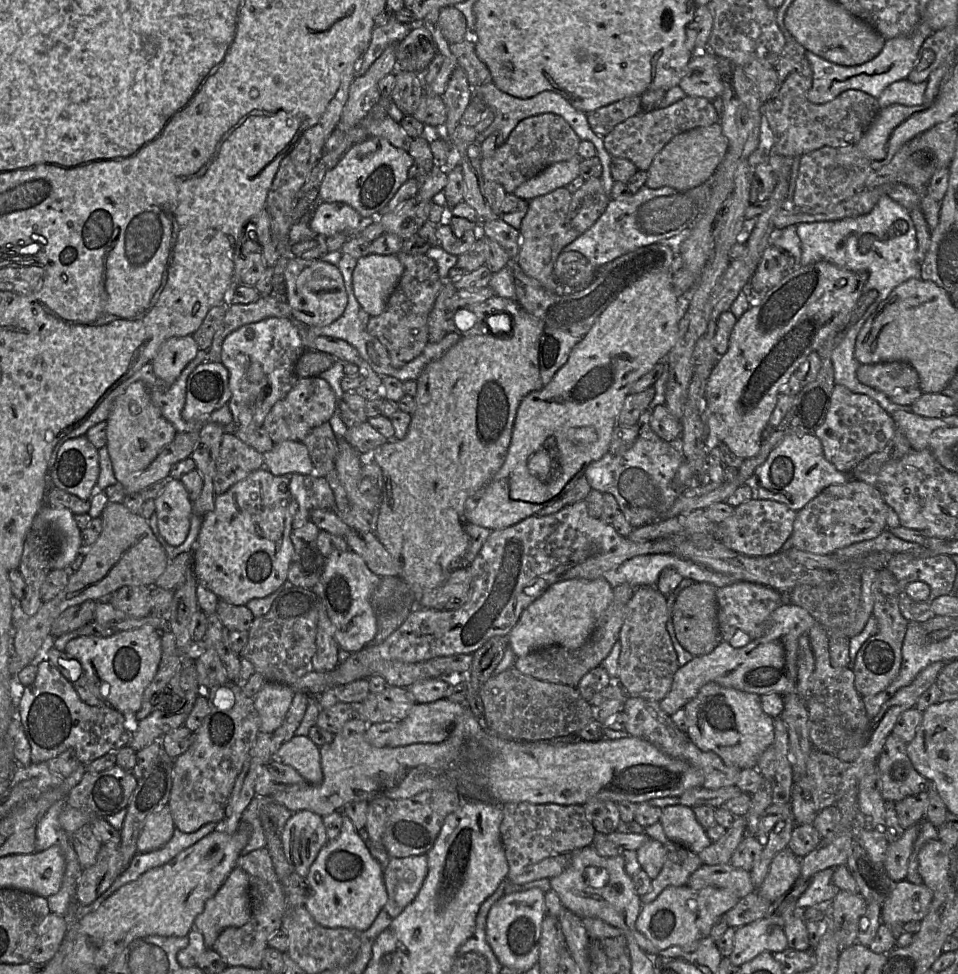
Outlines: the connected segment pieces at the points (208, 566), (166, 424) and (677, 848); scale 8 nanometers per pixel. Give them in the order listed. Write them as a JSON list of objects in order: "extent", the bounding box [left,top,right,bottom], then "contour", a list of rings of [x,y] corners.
[{"extent":[193,467,293,606],"contour":[[[265,467],[253,471],[226,492],[216,495],[213,510],[203,517],[193,548],[193,574],[200,585],[205,586],[220,600],[245,606],[252,599],[270,595],[287,581],[293,556],[290,539],[293,521],[290,476],[273,475]]]},{"extent":[106,381,178,484],"contour":[[[141,381],[132,383],[115,400],[106,423],[106,448],[119,484],[123,484],[127,477],[145,470],[178,433],[159,407],[153,404],[149,388]]]},{"extent":[641,841,703,905],"contour":[[[669,841],[665,847],[666,860],[659,875],[652,880],[650,891],[641,896],[642,905],[654,901],[665,888],[686,885],[690,876],[703,865],[698,854],[680,844]]]}]

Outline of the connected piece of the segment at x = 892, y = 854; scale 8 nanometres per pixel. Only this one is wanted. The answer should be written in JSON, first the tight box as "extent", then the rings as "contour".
{"extent":[883,824,920,882],"contour":[[[919,824],[907,829],[900,839],[888,845],[883,867],[894,882],[906,879],[909,858],[920,833]]]}

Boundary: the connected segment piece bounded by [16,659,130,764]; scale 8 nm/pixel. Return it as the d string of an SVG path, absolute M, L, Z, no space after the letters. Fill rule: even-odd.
M46 659L37 664L34 683L21 687L16 708L30 744L32 763L47 762L73 749L78 762L88 764L107 753L116 752L130 740L125 717L120 712L108 705L100 707L84 703L72 685Z

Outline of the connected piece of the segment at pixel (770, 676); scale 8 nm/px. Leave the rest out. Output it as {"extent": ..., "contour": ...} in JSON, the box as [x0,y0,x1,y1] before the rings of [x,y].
{"extent":[659,602,818,715],"contour":[[[785,602],[774,610],[768,620],[768,630],[758,639],[743,647],[733,647],[721,641],[709,654],[694,657],[680,666],[674,675],[669,693],[659,702],[668,715],[692,700],[700,688],[709,682],[758,695],[776,692],[781,695],[796,690],[798,677],[797,651],[799,638],[808,634],[818,621],[804,608]]]}

